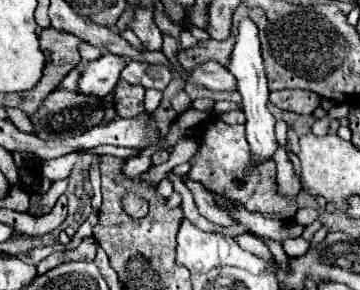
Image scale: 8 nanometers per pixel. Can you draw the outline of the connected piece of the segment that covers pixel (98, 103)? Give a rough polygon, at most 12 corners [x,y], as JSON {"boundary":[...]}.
{"boundary":[[54,90],[30,118],[42,140],[72,138],[104,120],[102,100]]}

